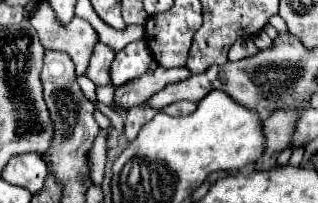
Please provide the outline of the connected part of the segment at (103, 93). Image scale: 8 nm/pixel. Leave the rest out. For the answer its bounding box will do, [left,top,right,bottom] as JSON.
[97,85,127,113]

